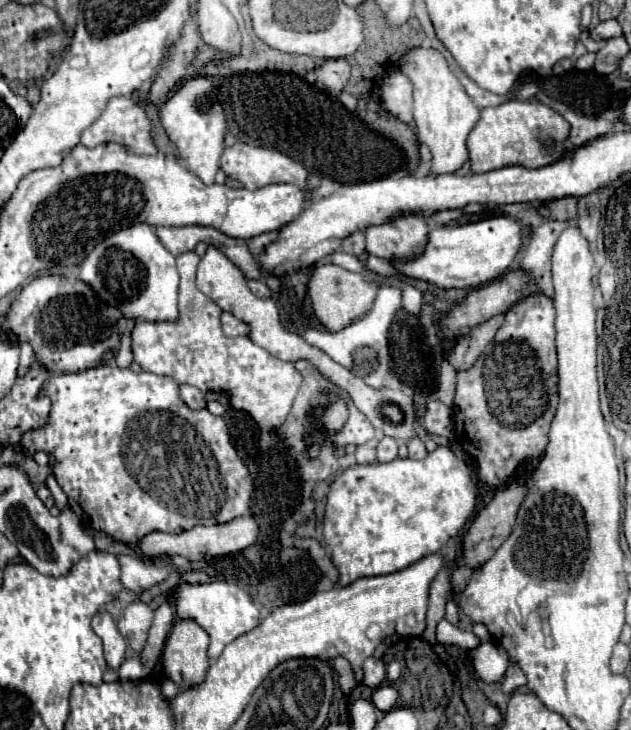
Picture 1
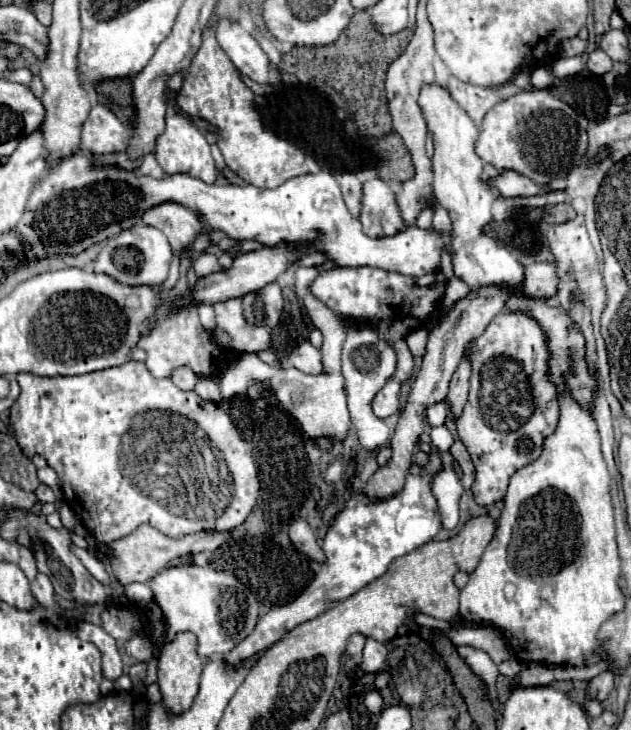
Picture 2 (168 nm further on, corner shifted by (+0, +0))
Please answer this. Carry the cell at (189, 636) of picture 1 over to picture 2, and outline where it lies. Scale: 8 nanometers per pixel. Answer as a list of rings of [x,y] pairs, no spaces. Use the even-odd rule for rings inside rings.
[[[189,631],[175,635],[171,641],[167,641],[163,645],[163,651],[159,649],[159,663],[157,663],[159,681],[157,683],[163,693],[163,703],[171,713],[183,713],[191,707],[191,703],[199,691],[201,669],[203,669],[203,663],[197,655],[197,637]]]

